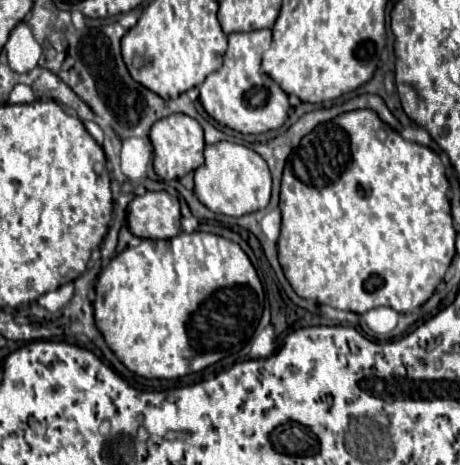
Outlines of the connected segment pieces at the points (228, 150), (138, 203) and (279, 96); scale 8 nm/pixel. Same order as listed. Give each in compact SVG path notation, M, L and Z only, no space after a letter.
M215 142L205 146L205 162L195 170L195 196L211 212L245 216L269 204L271 172L267 162L251 148L235 142Z
M145 192L127 206L127 228L137 238L173 238L181 230L179 200L167 192Z
M253 30L245 34L229 34L229 48L223 66L209 74L199 86L199 100L205 112L219 124L241 134L261 134L281 128L289 114L287 94L261 72L263 52L271 46L271 30Z

